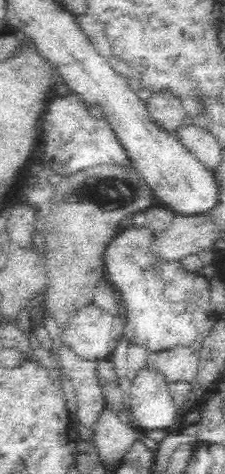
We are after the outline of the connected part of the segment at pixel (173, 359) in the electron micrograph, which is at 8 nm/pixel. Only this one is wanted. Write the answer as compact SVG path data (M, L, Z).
M181 347L148 352L141 369L161 375L169 382L189 382L197 372L198 353Z

